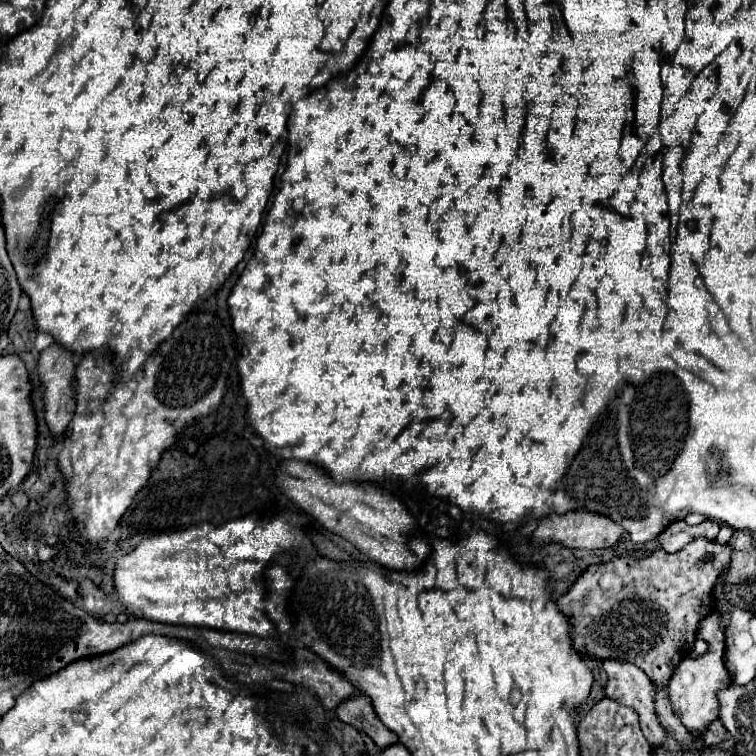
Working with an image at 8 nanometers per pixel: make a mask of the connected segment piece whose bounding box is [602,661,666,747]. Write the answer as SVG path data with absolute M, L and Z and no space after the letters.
M604 661L602 667L604 667L604 671L608 673L606 697L614 699L614 701L620 703L620 705L626 705L626 707L636 709L638 715L640 715L642 733L644 733L644 737L648 739L648 743L650 743L652 747L664 745L664 743L666 743L666 731L664 731L664 727L660 725L658 713L656 713L656 687L654 687L654 683L648 679L648 675L646 675L642 669L638 669L636 665L630 665L630 663L624 663L624 661Z

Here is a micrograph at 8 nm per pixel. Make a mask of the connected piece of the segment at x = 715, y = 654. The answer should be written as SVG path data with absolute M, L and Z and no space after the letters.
M718 611L710 613L706 617L706 621L702 621L700 635L702 635L702 639L708 641L710 651L698 659L688 659L676 667L676 673L672 675L670 685L668 685L668 699L670 699L670 705L676 713L676 717L684 723L684 727L692 733L698 733L698 737L704 737L704 733L708 731L708 725L718 717L716 693L720 693L720 689L726 689L730 685L730 673L724 665L724 647L726 645L724 645L724 631L720 627Z

